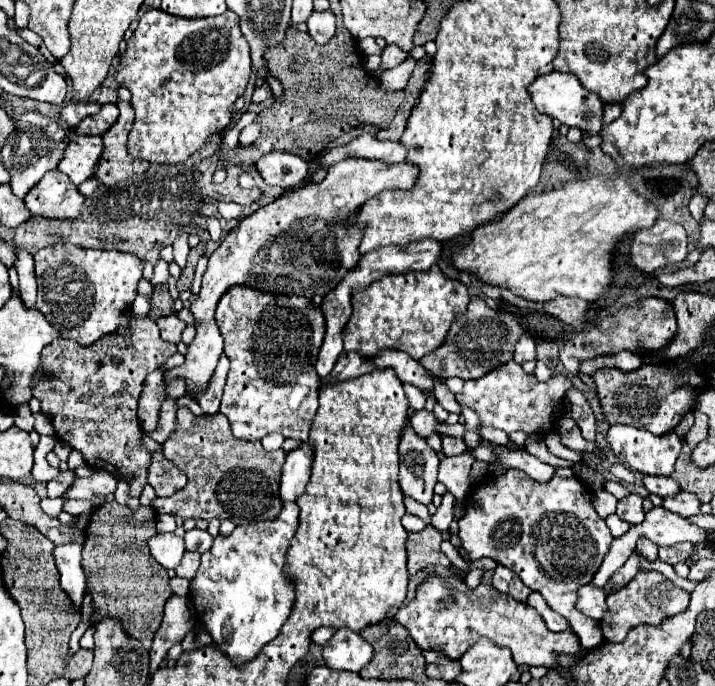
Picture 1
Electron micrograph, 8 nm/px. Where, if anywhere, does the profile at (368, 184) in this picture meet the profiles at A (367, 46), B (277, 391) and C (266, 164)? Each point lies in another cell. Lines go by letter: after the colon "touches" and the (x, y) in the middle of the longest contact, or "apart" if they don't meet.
A: apart
B: touches (250, 287)
C: touches (298, 186)

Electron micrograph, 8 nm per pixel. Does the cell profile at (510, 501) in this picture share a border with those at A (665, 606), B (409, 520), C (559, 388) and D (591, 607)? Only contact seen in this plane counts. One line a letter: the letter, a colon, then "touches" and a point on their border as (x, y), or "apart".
A: touches (601, 631)
B: apart
C: apart
D: touches (581, 611)

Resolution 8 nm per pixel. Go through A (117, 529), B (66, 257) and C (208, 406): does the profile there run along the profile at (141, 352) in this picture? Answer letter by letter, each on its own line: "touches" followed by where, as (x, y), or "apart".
A: touches (132, 509)
B: touches (102, 336)
C: apart

